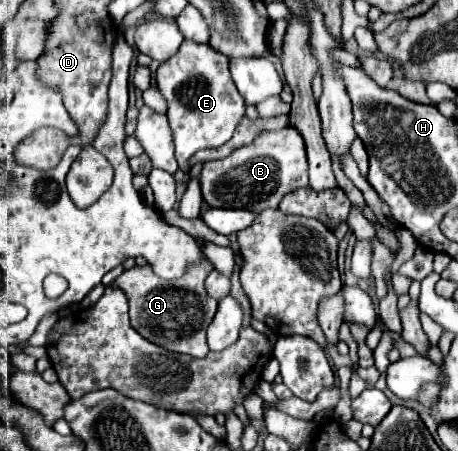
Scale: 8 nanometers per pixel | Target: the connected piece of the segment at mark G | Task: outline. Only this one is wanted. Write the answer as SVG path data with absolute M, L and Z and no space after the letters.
M202 257L202 261L196 265L190 265L184 277L166 281L160 279L150 265L142 265L124 271L114 285L126 293L130 301L130 323L144 339L150 339L154 345L174 353L206 357L210 351L206 343L206 329L212 323L218 307L218 301L210 297L204 287L204 281L212 269L214 265L210 259Z

